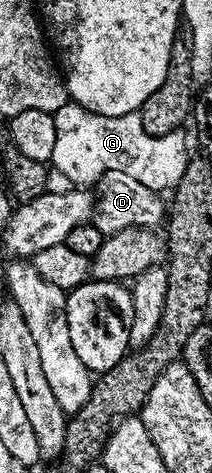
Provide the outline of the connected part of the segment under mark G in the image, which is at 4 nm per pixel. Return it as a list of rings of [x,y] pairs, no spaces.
[[[67,101],[59,111],[53,112],[56,125],[56,149],[53,166],[58,166],[62,175],[71,179],[71,184],[82,185],[82,182],[97,184],[107,171],[123,171],[128,177],[136,177],[140,185],[148,185],[148,189],[159,193],[173,189],[180,177],[184,177],[188,154],[186,155],[186,139],[182,131],[173,131],[167,135],[149,135],[142,124],[141,114],[121,115],[120,117],[104,117],[95,111],[86,111],[78,103]]]

